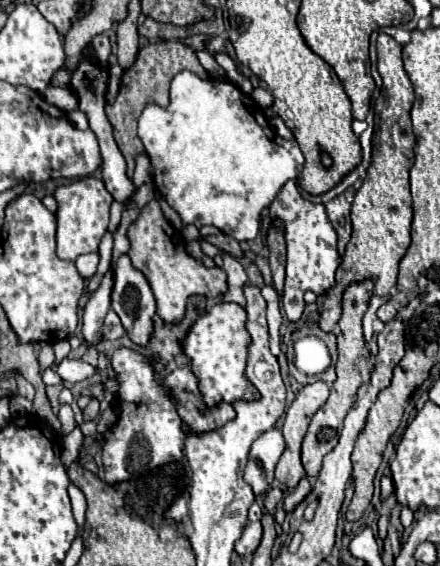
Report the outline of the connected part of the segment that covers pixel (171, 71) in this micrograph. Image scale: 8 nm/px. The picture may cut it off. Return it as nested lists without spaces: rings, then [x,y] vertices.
[[[150,43],[138,51],[138,57],[136,57],[136,63],[132,65],[132,69],[128,69],[122,75],[122,87],[120,87],[116,101],[106,105],[106,115],[114,127],[114,139],[116,139],[118,147],[128,163],[128,177],[130,179],[134,175],[134,157],[140,151],[144,151],[140,139],[136,137],[136,121],[142,115],[146,105],[154,103],[154,105],[166,107],[170,103],[168,87],[170,87],[172,77],[176,73],[180,73],[180,69],[192,69],[192,71],[200,73],[200,77],[208,77],[208,73],[204,71],[200,61],[196,59],[196,53],[192,47],[186,47],[182,43]]]

